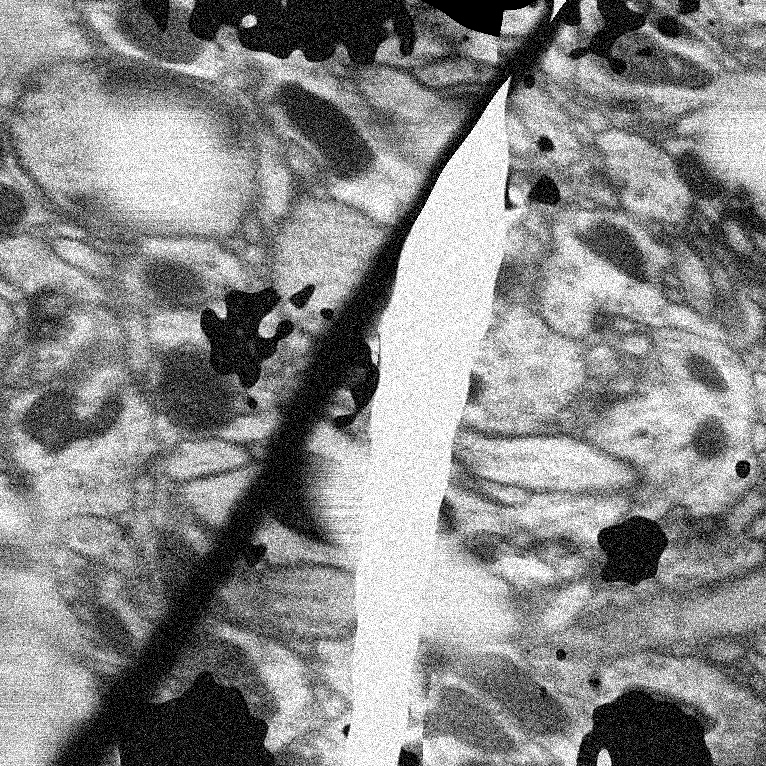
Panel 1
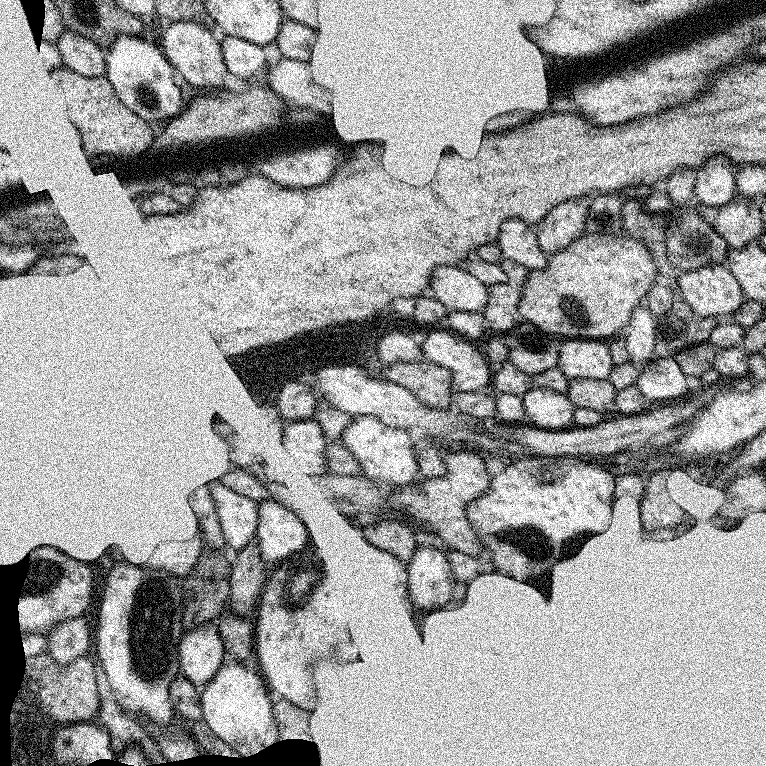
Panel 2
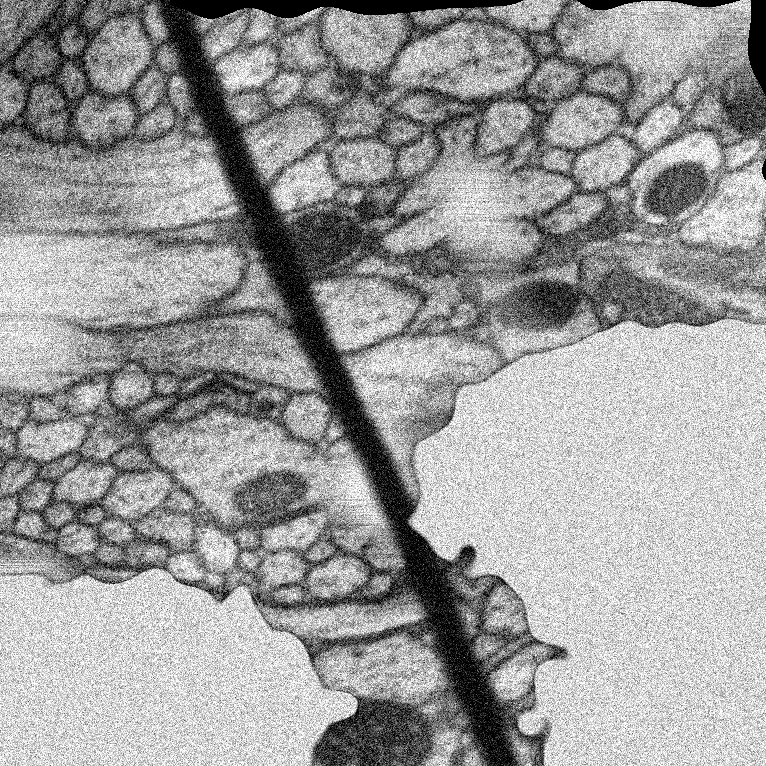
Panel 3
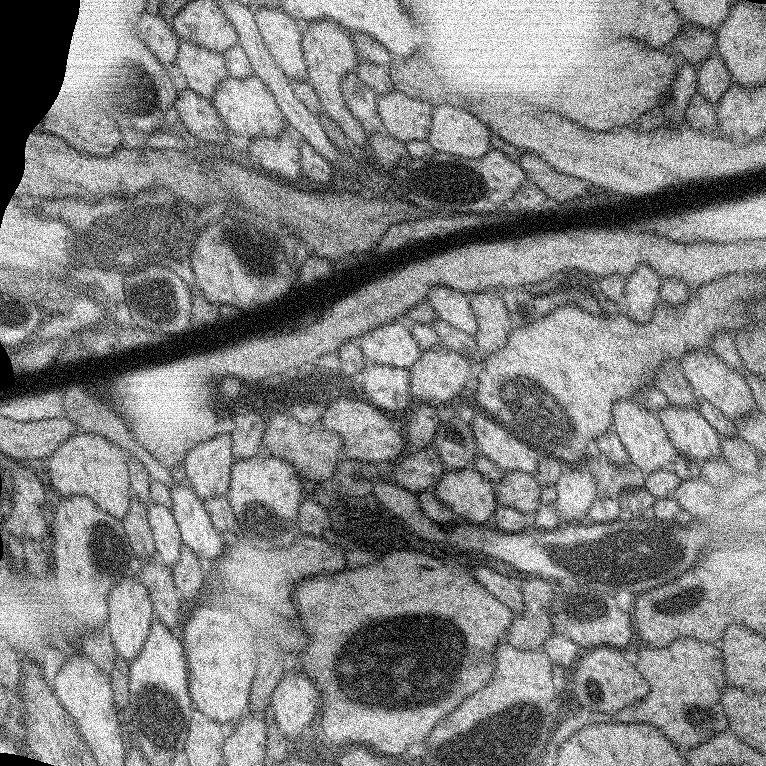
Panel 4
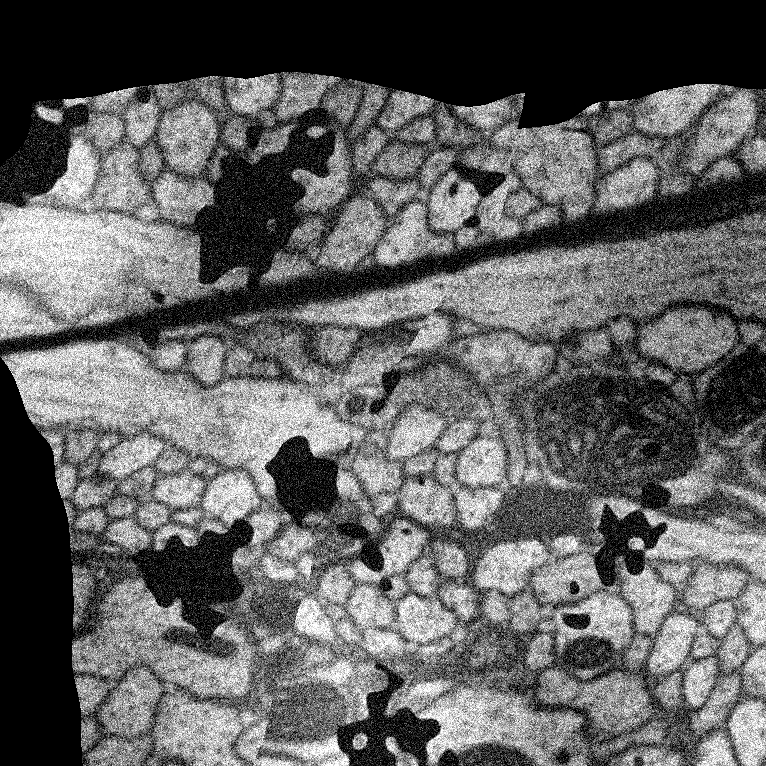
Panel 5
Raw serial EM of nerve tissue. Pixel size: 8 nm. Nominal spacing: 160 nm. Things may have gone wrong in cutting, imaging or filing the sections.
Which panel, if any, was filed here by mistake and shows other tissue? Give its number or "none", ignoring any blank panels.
1

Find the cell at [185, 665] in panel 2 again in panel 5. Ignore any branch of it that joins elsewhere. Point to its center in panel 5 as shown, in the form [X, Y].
[749, 725]

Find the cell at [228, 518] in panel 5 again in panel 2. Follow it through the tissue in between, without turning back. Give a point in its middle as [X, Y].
[712, 290]

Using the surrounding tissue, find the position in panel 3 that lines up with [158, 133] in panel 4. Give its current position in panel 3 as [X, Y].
[646, 226]

